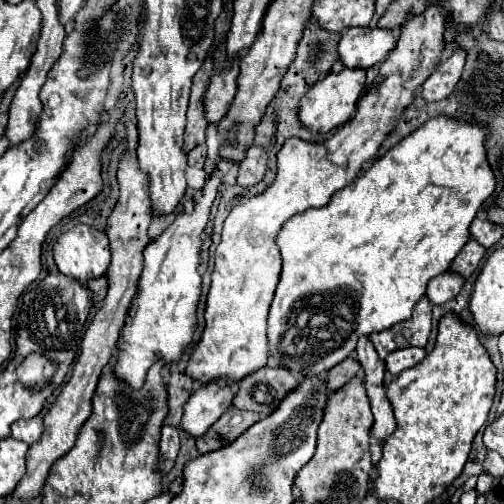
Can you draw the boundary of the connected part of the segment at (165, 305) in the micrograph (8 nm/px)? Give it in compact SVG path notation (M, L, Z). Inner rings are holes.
M218 157L216 169L210 177L206 177L200 195L194 197L192 211L178 213L170 227L154 241L150 241L144 249L144 269L138 281L138 291L128 309L122 335L118 339L118 355L114 361L114 373L134 389L140 389L140 385L144 383L150 365L156 361L156 353L162 353L162 359L172 363L180 359L184 347L192 341L192 333L196 327L196 303L202 283L202 277L198 273L202 247L200 235L208 223L218 185L232 165L234 161Z

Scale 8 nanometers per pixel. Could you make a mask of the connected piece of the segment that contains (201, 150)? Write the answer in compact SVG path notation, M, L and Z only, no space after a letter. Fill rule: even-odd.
M196 145L188 153L188 165L190 167L204 167L204 159L206 159L206 145Z

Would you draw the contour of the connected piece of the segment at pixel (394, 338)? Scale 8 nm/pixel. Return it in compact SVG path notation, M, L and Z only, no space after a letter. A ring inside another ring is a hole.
M422 297L416 303L416 309L408 321L392 325L390 329L378 333L370 333L368 339L382 359L388 353L402 347L424 347L432 329L430 317L432 317L432 305L426 297Z

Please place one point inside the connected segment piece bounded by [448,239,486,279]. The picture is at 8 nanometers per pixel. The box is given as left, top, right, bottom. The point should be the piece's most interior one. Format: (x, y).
(464, 263)

